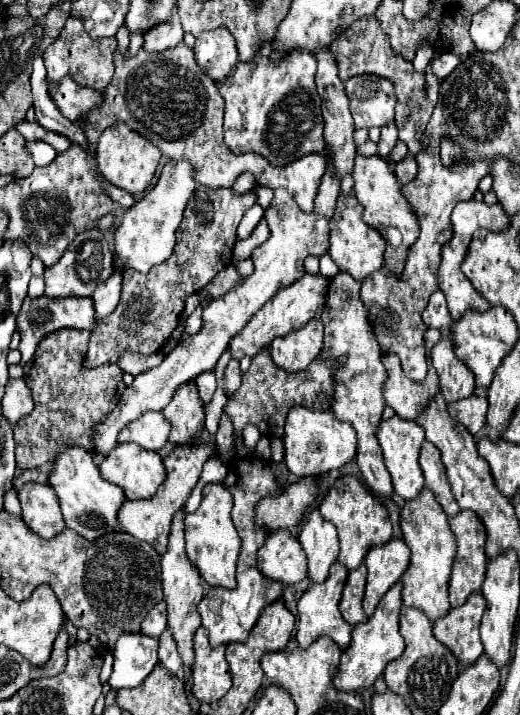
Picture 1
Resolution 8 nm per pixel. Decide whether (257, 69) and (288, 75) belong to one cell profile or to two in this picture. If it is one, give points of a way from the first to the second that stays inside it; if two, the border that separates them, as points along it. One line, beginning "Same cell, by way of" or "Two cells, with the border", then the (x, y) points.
Same cell, by way of (265, 72), (276, 87)

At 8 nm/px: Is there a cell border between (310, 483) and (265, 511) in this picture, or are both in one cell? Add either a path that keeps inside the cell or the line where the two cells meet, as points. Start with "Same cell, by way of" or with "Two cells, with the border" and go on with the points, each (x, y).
Same cell, by way of (286, 516)

